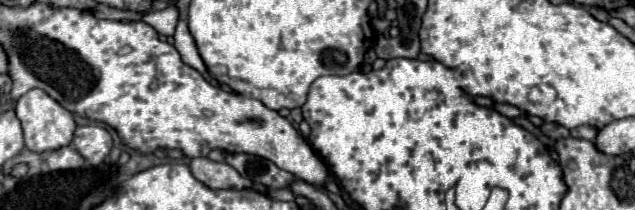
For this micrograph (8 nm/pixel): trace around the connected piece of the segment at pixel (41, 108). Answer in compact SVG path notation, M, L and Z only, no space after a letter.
M32 88L30 92L26 92L24 96L18 98L16 116L18 116L20 124L22 124L26 146L28 146L32 152L56 150L56 148L68 146L68 144L72 142L72 136L74 136L74 130L76 130L74 114L68 112L66 108L62 108L56 100L52 100L52 96L48 96L48 94L46 94L44 90L40 90L40 88Z

